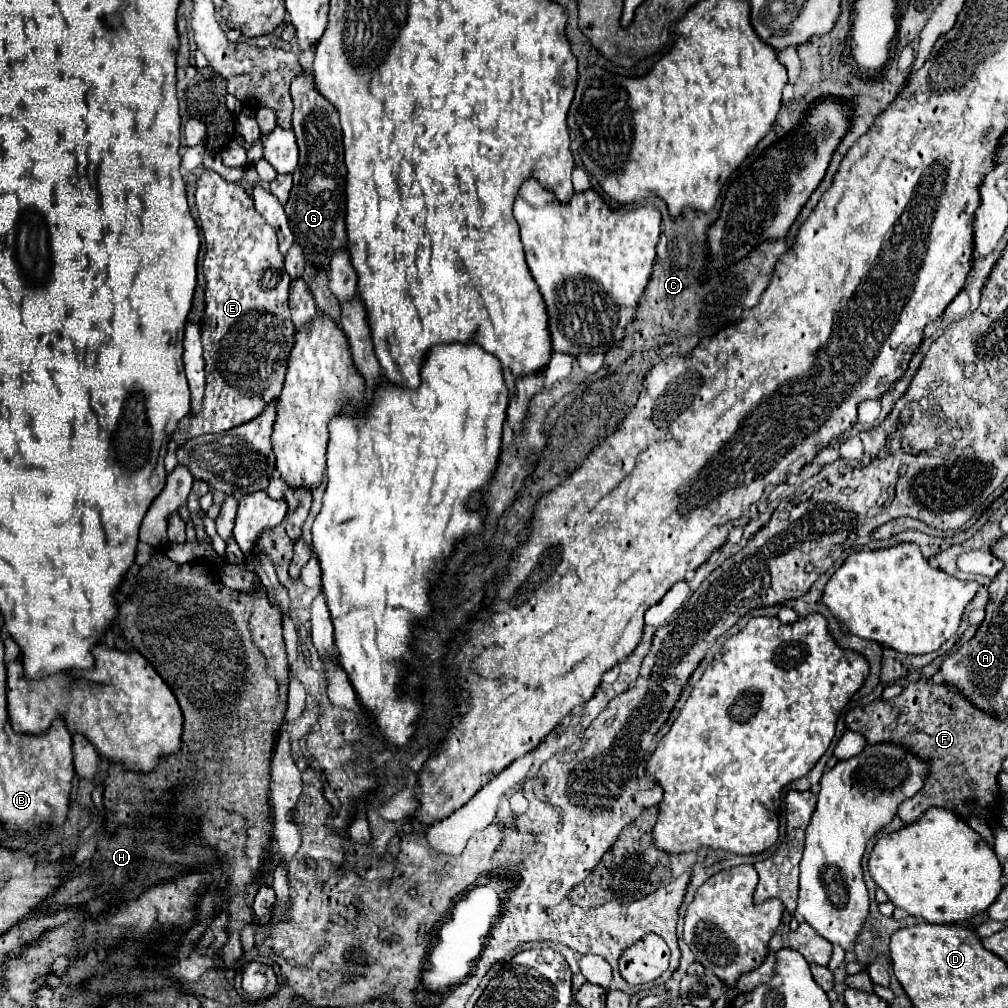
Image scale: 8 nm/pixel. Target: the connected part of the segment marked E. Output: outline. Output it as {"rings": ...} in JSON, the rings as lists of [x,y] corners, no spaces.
{"rings":[[[204,170],[198,178],[196,206],[200,230],[206,238],[206,256],[202,262],[206,278],[206,318],[202,322],[206,390],[200,412],[188,414],[172,434],[172,442],[178,448],[196,436],[224,432],[256,418],[274,396],[280,396],[296,332],[288,308],[290,276],[284,274],[284,256],[278,250],[274,228],[256,212],[252,196],[240,184],[226,182],[216,172]]]}

